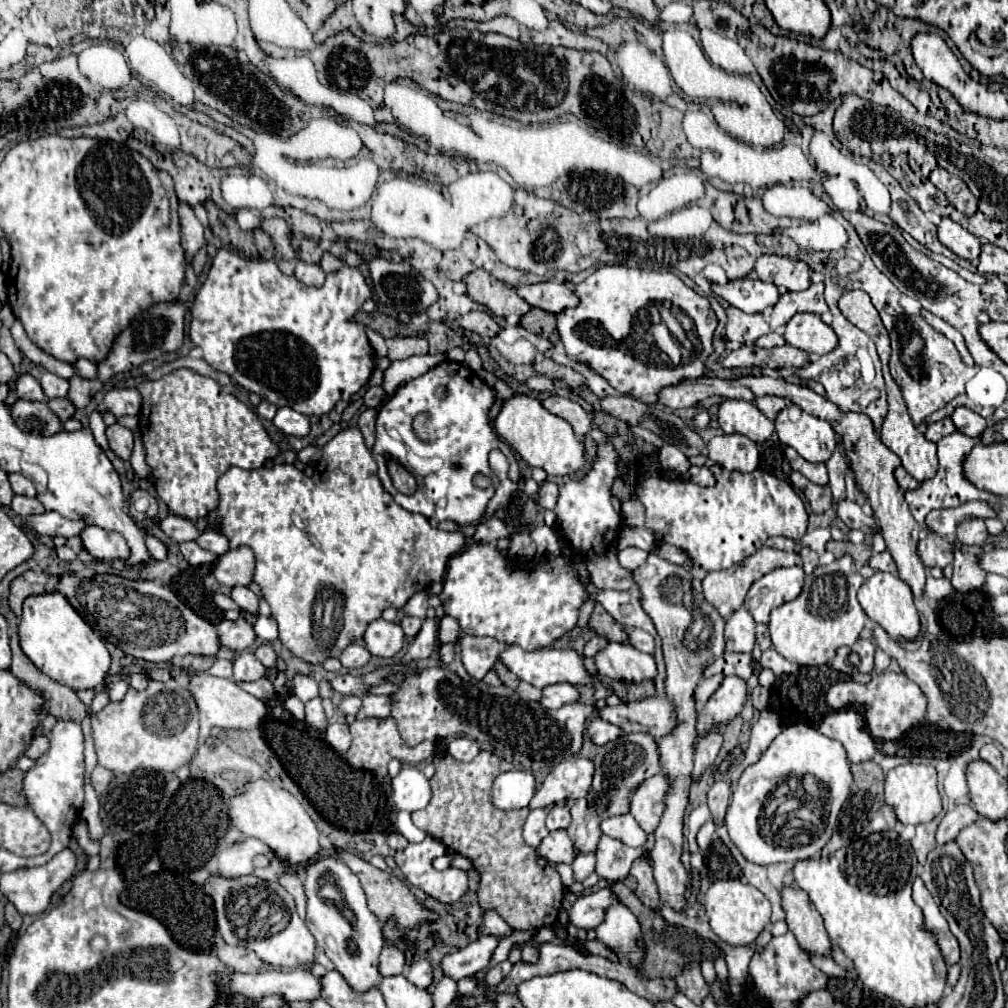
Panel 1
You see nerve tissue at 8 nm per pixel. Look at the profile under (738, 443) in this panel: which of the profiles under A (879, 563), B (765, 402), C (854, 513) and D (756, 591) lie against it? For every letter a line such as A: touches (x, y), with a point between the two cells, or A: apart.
A: apart
B: apart
C: apart
D: apart

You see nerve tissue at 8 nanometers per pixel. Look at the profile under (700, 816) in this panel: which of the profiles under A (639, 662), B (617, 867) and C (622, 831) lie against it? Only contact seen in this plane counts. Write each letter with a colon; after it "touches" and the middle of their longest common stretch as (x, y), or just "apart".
A: apart
B: apart
C: apart

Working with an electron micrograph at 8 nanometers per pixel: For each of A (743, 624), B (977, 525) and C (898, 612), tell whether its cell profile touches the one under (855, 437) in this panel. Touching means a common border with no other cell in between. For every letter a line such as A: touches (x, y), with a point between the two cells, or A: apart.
A: apart
B: apart
C: touches (906, 583)

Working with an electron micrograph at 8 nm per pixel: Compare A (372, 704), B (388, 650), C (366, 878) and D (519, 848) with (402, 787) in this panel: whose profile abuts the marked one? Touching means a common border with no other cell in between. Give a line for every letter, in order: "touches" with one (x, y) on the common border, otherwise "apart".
A: apart
B: apart
C: apart
D: touches (429, 798)

